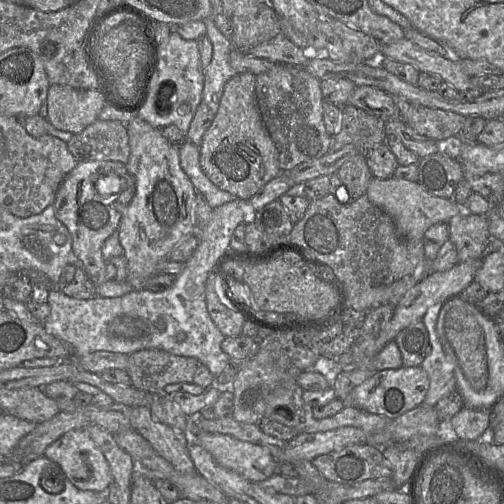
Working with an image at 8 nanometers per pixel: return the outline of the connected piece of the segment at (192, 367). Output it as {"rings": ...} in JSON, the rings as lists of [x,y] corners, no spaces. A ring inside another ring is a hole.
{"rings":[[[149,348],[128,355],[126,372],[134,388],[150,393],[163,393],[166,385],[192,383],[199,364],[193,357]]]}

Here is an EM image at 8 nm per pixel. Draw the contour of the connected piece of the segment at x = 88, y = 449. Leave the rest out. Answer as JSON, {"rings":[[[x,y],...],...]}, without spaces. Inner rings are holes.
{"rings":[[[86,429],[70,430],[49,445],[44,455],[56,463],[64,477],[79,490],[106,492],[112,480],[111,470],[102,451],[92,441]]]}

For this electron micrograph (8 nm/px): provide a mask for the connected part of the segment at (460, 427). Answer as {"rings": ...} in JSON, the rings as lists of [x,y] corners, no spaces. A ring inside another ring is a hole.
{"rings":[[[463,407],[451,420],[450,425],[459,439],[474,441],[486,438],[490,433],[490,410]]]}

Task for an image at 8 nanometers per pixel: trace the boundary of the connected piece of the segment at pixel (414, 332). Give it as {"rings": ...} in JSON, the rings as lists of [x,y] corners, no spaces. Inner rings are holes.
{"rings":[[[422,320],[401,330],[394,341],[400,350],[403,367],[421,366],[423,360],[432,350],[428,331]]]}

